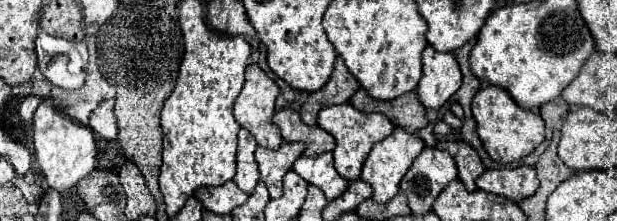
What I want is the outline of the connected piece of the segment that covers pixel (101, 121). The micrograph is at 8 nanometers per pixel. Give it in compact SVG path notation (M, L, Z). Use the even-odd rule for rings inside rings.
M113 99L111 101L103 101L93 113L91 113L91 119L89 119L89 127L99 135L103 137L105 141L113 141L117 137L117 121L115 121L115 115L113 115Z

